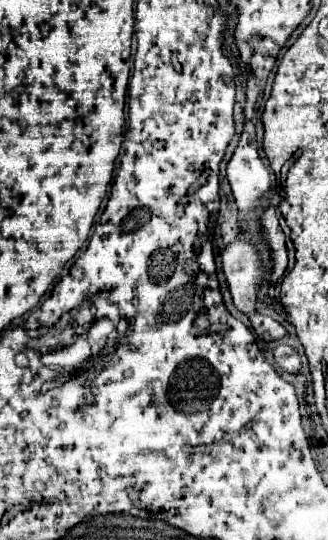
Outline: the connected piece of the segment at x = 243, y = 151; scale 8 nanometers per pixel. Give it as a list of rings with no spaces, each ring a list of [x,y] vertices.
[[[246,124],[240,136],[240,142],[228,162],[228,182],[240,210],[240,224],[246,230],[246,218],[252,212],[252,206],[268,192],[270,174],[258,154],[256,130],[254,124]]]

